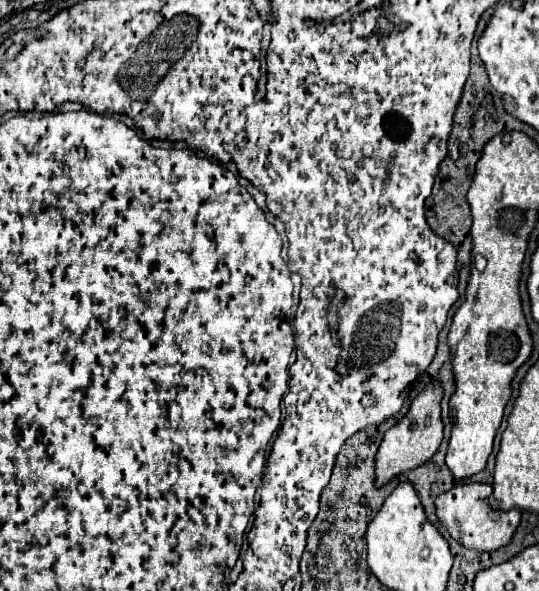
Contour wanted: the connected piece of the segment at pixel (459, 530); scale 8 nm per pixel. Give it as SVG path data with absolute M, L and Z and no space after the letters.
M457 484L449 492L437 496L437 500L435 500L439 522L465 548L473 548L473 550L479 550L479 552L499 550L501 546L509 544L515 528L519 526L519 520L521 520L519 510L499 512L499 510L493 510L493 508L487 506L485 498L491 492L493 492L491 484Z

